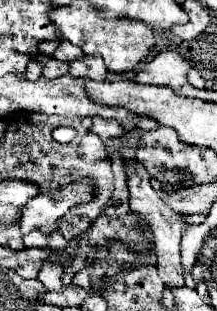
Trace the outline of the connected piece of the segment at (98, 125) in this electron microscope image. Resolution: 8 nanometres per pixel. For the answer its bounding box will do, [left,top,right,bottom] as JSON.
[91,117,125,141]

